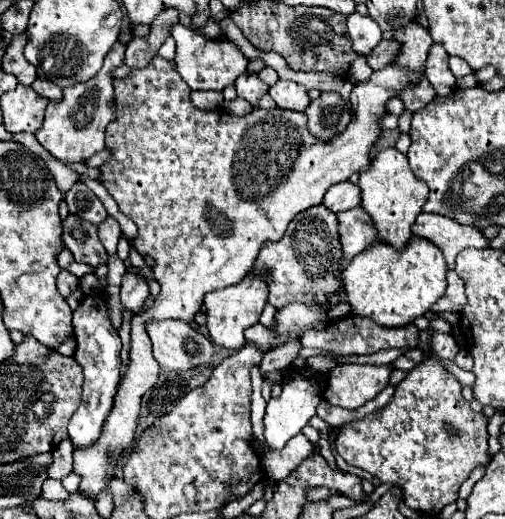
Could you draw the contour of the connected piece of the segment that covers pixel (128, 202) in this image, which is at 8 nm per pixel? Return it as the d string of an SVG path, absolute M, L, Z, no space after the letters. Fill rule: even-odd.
M413 22L403 30L397 30L395 38L403 44L401 58L397 58L397 62L385 66L383 70L373 72L367 82L355 84L351 92L355 120L351 120L347 130L335 136L331 142L321 142L307 132L307 116L303 112L283 108L271 112L263 108L253 108L245 116L235 116L225 108L195 108L189 100L191 90L177 74L175 64L161 56L155 56L153 62L143 70L131 70L125 80L115 80L117 118L107 126L107 148L113 154L111 160L99 168L103 172L101 182L119 204L119 210L139 226L139 236L133 242L139 254L147 254L155 260L151 270L161 286L161 292L153 300L151 308L135 314L131 320L131 362L119 382L113 410L105 420L105 426L101 428L101 438L97 438L93 446L85 446L85 450L73 452L73 472L81 476L79 492L85 498L97 500L97 496L113 480L119 460L135 440L141 398L157 384L161 366L157 366L157 360L153 358L153 348L149 346L149 334L145 330L147 322L167 318L191 322L203 304L203 294L233 286L253 270L253 262L257 260L263 242L281 240L289 222L299 212L321 204L325 192L333 184L345 182L353 172L363 172L369 168L371 146L381 132L377 120L385 114L385 102L397 96L403 86L407 86L409 82L413 84L423 76L425 60L433 44L429 32L421 24Z

